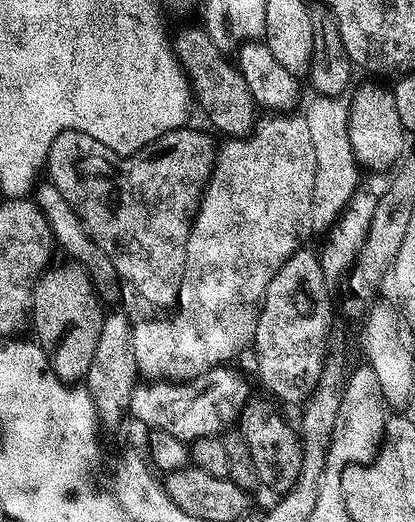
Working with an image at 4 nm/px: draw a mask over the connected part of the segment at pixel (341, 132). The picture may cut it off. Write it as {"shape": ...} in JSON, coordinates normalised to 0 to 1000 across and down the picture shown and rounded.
{"shape":[[[759,180],[747,188],[752,192],[740,199],[735,220],[745,241],[745,264],[754,264],[754,295],[764,303],[764,326],[749,366],[745,429],[778,448],[827,412],[827,398],[843,389],[846,374],[867,358],[870,316],[855,303],[851,280],[843,276],[843,253],[836,247],[846,215],[843,197],[814,184]]]}

